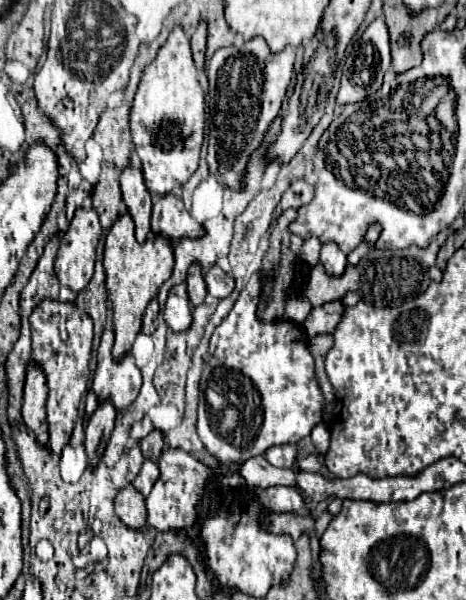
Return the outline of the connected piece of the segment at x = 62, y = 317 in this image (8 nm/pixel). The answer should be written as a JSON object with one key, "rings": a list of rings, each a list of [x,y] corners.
{"rings":[[[43,301],[31,315],[31,337],[33,337],[33,357],[43,369],[49,387],[47,399],[47,423],[49,423],[49,449],[53,455],[61,455],[61,449],[69,443],[77,407],[87,391],[89,383],[89,359],[93,341],[93,323],[75,307],[75,303]]]}

